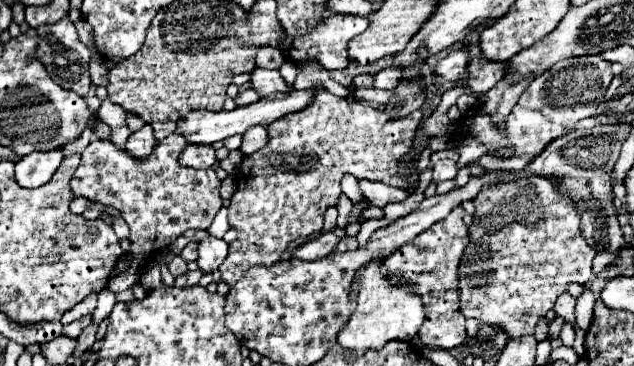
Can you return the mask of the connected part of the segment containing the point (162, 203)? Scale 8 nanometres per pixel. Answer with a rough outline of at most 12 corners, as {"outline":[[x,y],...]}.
{"outline":[[177,133],[137,161],[93,141],[73,197],[113,207],[131,233],[129,269],[223,207],[213,169],[179,165]]}

